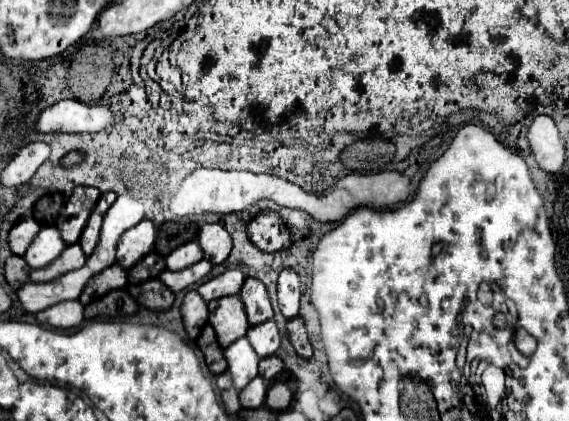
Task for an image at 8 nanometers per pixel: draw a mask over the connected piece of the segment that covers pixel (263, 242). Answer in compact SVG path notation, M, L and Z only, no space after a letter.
M262 212L246 226L248 238L264 252L284 250L292 244L292 236L276 212Z

